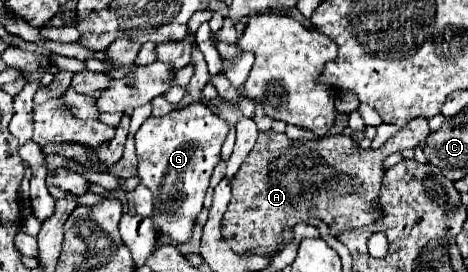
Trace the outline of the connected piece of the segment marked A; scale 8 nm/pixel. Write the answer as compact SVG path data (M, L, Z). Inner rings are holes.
M423 117L411 119L411 123L375 151L355 147L347 135L289 141L285 133L259 133L255 147L231 179L231 201L223 215L223 239L235 253L261 251L259 255L271 255L269 251L277 245L285 227L293 227L311 217L323 219L335 237L349 227L373 223L379 217L377 197L383 181L383 159L395 151L419 145L427 135L429 123Z

